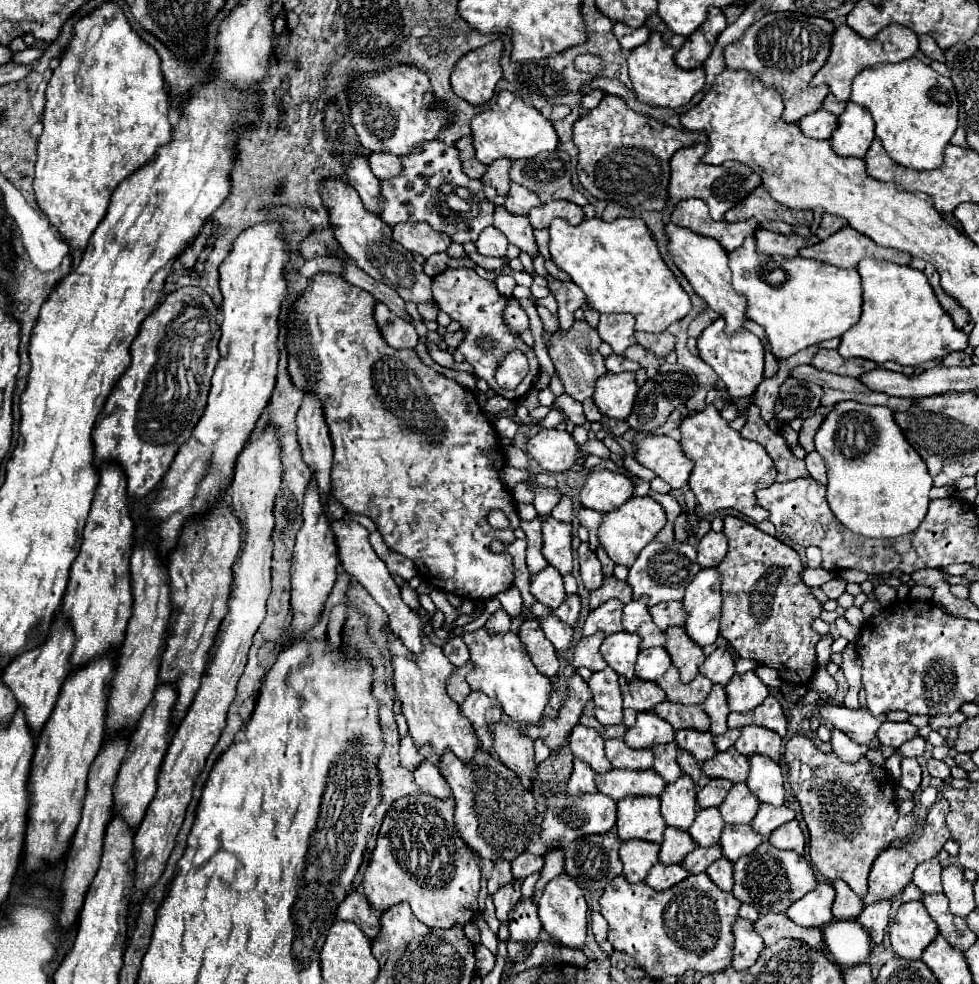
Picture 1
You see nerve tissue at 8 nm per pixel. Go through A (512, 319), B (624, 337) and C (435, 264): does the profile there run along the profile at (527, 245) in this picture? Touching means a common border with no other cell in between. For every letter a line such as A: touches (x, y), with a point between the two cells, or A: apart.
A: apart
B: apart
C: apart

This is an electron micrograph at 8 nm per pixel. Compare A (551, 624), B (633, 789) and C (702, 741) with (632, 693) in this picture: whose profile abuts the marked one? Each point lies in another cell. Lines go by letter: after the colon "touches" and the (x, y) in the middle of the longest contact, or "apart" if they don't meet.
A: apart
B: apart
C: apart

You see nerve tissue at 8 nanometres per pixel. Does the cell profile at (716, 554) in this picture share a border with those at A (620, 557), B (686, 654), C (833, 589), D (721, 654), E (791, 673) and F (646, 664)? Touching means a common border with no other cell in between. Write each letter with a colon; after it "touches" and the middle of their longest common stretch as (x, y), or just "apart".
A: apart
B: apart
C: apart
D: apart
E: touches (728, 547)
F: apart

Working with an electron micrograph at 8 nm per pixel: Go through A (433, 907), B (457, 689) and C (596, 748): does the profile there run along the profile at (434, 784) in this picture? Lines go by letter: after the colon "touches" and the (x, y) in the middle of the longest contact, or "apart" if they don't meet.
A: touches (435, 796)
B: apart
C: apart

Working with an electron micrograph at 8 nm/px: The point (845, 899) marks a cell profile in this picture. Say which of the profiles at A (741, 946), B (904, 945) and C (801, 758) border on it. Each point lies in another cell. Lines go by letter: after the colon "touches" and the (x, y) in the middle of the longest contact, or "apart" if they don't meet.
A: apart
B: apart
C: touches (847, 885)

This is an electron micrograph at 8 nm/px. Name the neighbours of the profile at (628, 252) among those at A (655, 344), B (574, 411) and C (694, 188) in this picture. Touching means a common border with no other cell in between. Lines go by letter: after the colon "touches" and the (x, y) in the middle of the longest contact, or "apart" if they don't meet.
A: touches (650, 332)
B: apart
C: apart

